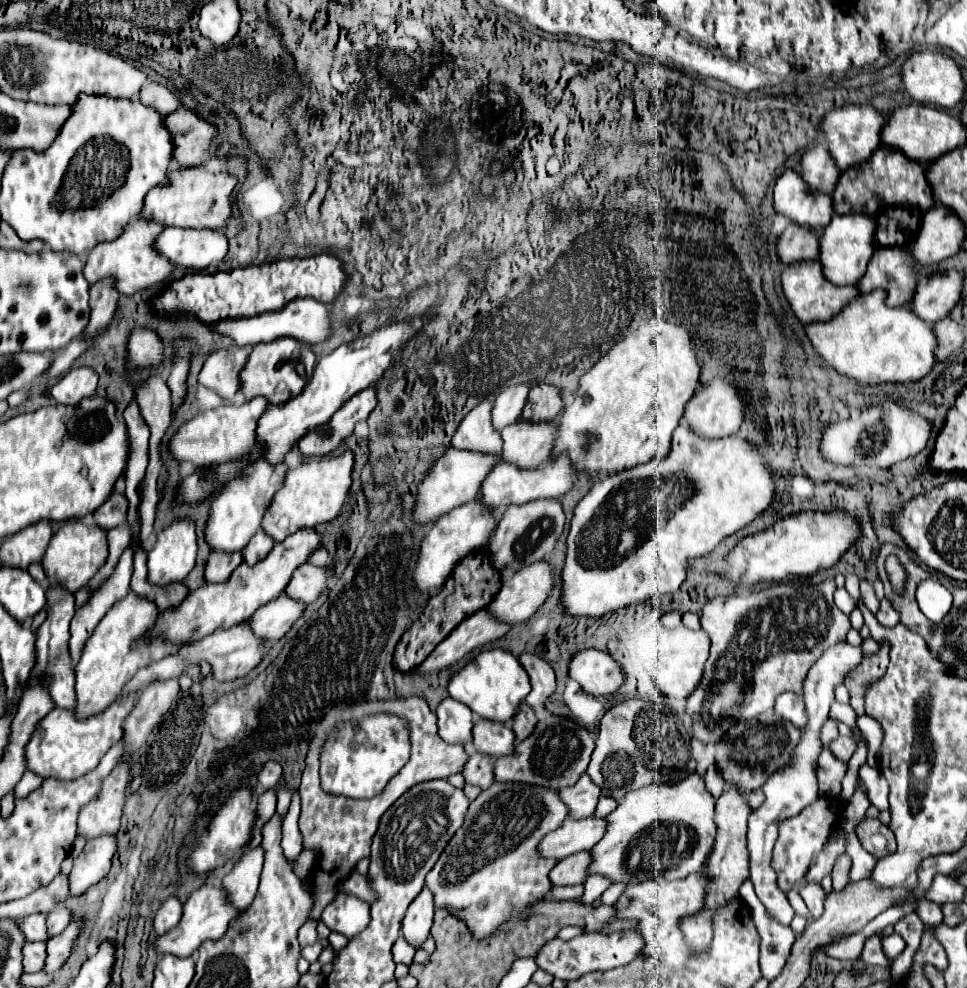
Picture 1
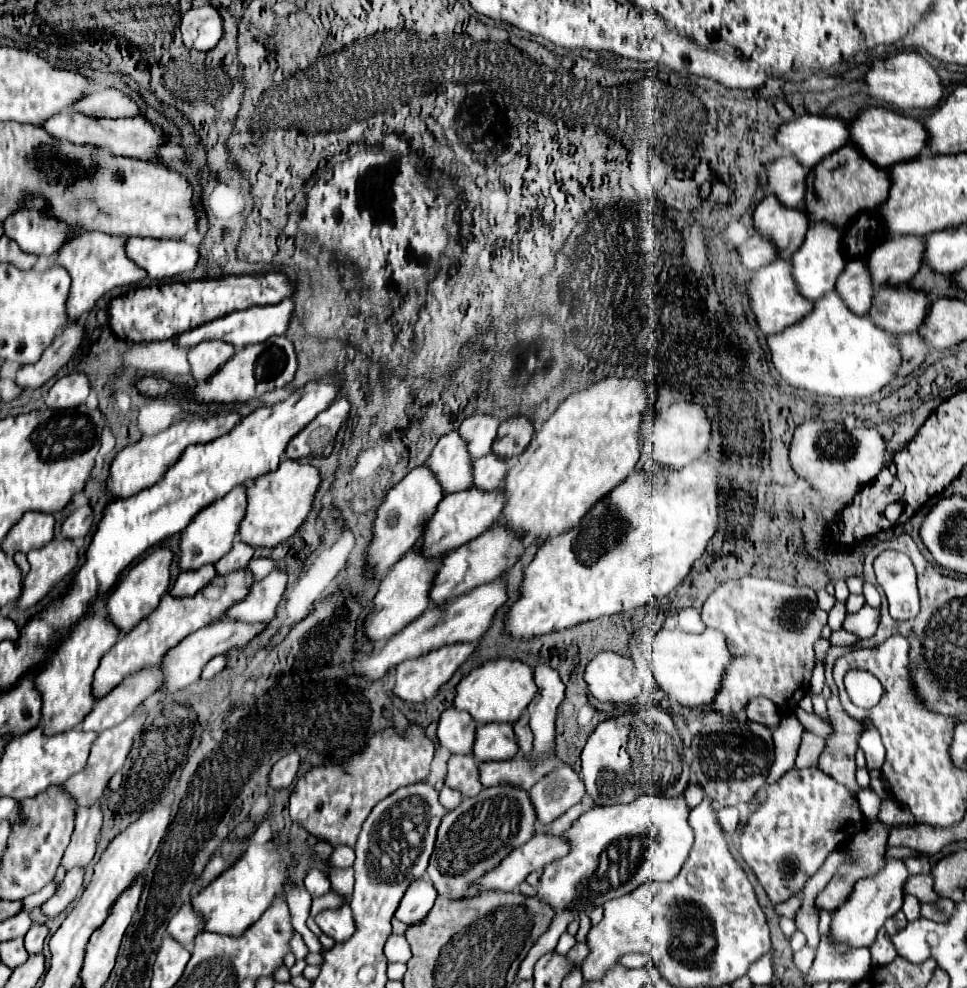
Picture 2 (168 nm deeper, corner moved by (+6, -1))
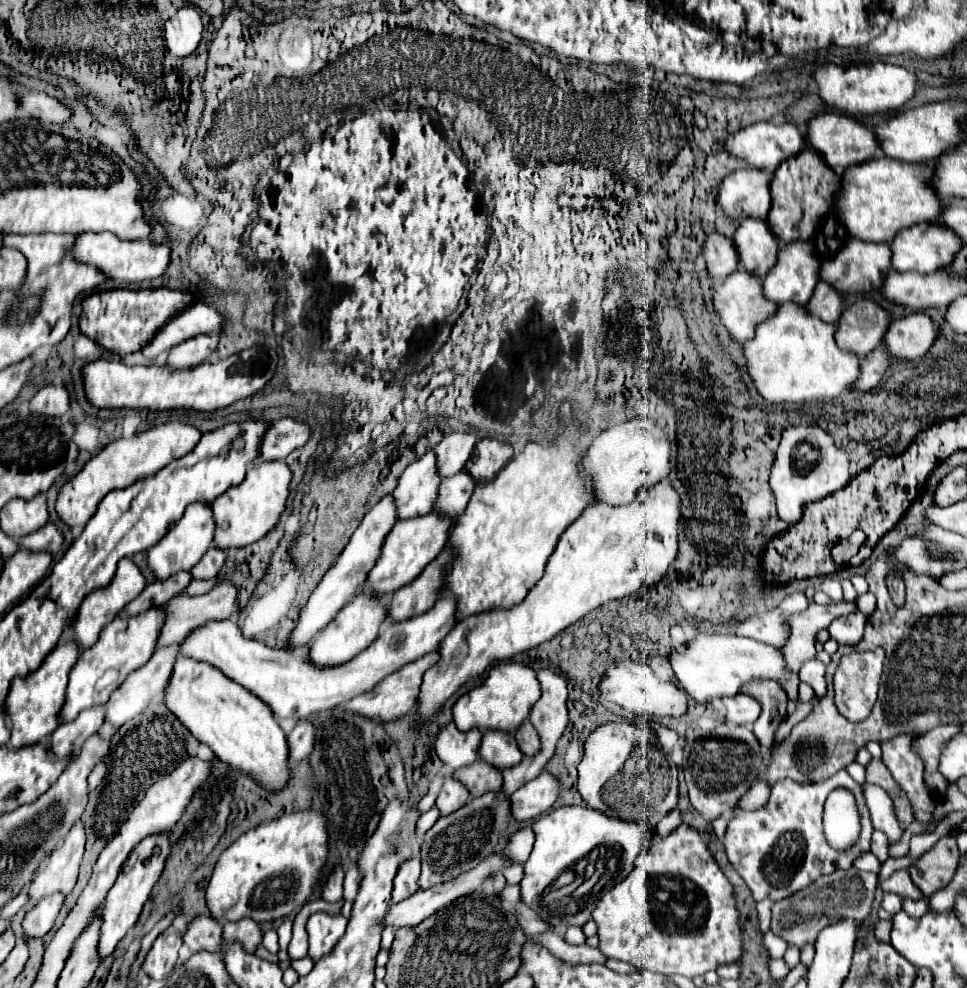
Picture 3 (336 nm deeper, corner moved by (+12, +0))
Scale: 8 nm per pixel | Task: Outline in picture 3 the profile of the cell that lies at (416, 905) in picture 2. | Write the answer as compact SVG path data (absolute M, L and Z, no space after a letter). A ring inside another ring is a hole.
M412 858L404 862L394 878L394 890L392 890L392 904L402 902L404 898L418 892L418 878L420 878L420 858Z

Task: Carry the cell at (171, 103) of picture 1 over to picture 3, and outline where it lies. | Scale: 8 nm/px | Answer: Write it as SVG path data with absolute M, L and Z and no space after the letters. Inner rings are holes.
M44 92L20 94L20 108L26 110L28 114L36 116L38 120L50 122L50 124L66 124L72 118L70 106L66 106L58 98L52 98Z

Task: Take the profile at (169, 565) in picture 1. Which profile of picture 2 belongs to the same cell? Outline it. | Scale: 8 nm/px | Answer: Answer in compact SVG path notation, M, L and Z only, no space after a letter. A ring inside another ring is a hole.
M152 549L146 555L146 559L138 561L128 571L128 575L122 577L114 593L106 599L106 617L114 627L118 627L120 633L130 631L134 625L140 623L140 619L144 619L146 615L150 615L150 611L154 611L160 597L168 591L170 563L172 563L172 553L168 549Z

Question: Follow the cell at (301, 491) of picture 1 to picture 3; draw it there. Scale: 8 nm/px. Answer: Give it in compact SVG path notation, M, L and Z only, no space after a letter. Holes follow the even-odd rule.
M284 460L260 462L260 464L256 462L254 466L250 466L240 486L228 488L220 498L212 502L212 512L216 520L214 546L222 550L244 548L264 538L278 524L282 512L286 510L286 500L290 496L290 482L292 482L292 470Z

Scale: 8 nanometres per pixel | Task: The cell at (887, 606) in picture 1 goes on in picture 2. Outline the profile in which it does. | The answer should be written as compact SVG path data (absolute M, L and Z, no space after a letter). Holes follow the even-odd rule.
M864 605L860 611L846 615L842 629L846 629L848 633L854 633L860 639L866 639L866 637L874 635L874 631L878 627L878 619L880 619L880 611L872 609L870 605Z

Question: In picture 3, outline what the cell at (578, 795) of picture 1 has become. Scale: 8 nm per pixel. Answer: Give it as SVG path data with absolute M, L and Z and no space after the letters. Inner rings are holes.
M542 772L538 778L526 782L522 788L518 788L510 796L512 816L518 822L526 822L526 820L534 820L534 818L542 816L558 800L560 788L562 788L562 784L554 774Z

